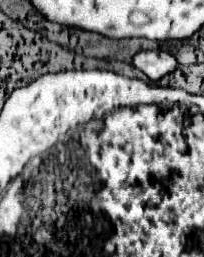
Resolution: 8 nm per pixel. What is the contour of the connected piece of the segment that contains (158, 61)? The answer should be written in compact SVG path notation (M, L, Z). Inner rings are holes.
M141 50L133 56L133 66L145 72L151 80L159 80L175 70L177 60L163 50Z

